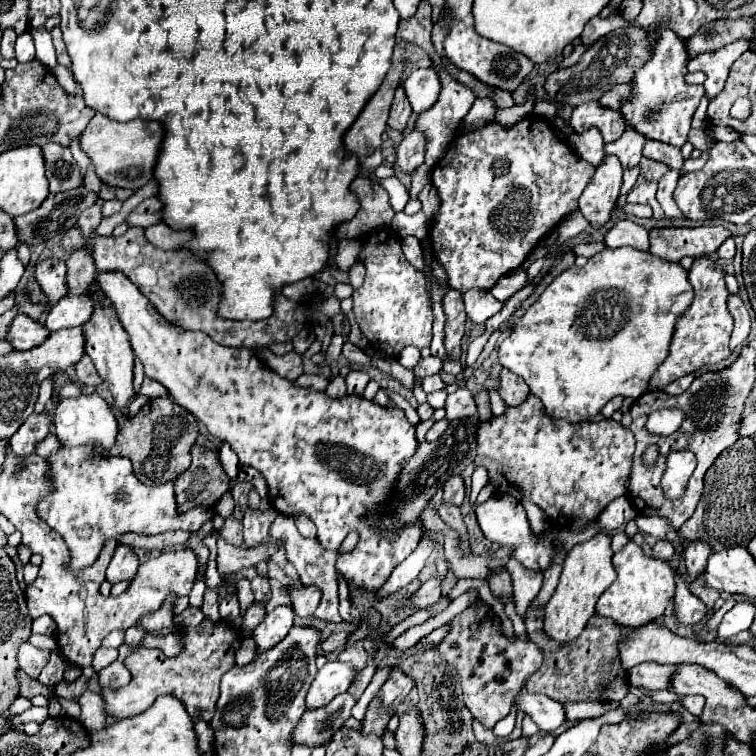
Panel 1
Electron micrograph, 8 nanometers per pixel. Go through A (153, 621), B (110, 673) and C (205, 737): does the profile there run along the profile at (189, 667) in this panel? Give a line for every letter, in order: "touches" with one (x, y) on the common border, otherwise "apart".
A: touches (142, 627)
B: touches (125, 667)
C: touches (204, 720)

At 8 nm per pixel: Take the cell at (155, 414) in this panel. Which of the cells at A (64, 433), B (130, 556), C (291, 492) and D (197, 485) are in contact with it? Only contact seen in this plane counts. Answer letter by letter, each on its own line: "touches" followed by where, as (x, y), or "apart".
A: touches (115, 441)
B: apart
C: touches (185, 409)
D: touches (190, 461)

